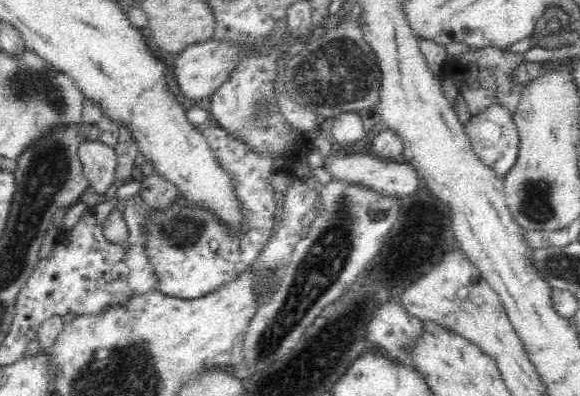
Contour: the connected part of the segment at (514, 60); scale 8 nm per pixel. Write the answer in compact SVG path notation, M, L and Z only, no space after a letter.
M493 47L471 50L455 56L449 55L442 65L440 78L450 79L455 84L459 95L469 108L471 118L487 111L493 105L507 109L513 116L519 109L522 91L526 85L516 80L514 71L524 63L524 53L512 52L507 49L499 50Z

